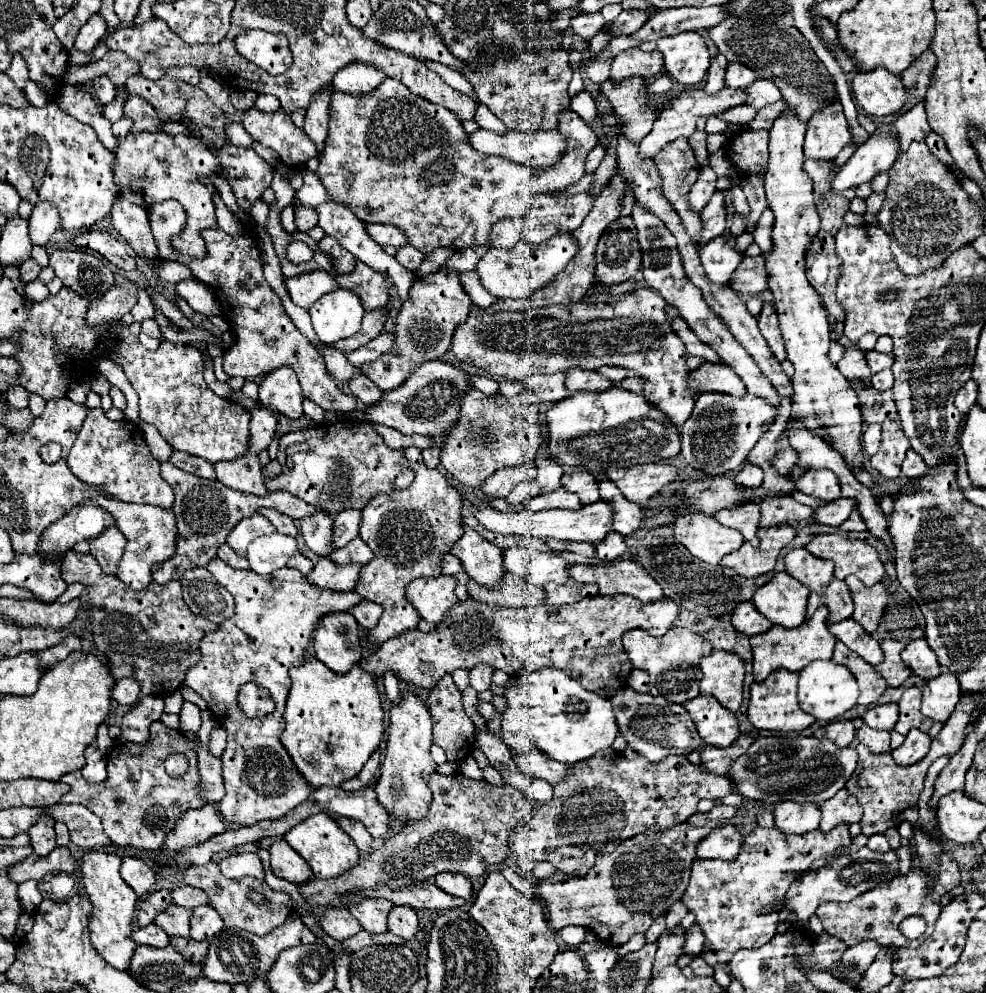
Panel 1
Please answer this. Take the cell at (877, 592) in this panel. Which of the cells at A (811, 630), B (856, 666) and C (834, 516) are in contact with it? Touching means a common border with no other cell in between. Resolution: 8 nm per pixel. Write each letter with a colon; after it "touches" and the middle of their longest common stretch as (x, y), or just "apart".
A: apart
B: apart
C: apart

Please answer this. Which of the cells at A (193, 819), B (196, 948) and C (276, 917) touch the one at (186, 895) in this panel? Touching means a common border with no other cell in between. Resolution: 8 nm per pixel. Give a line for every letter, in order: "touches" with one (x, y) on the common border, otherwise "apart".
A: apart
B: apart
C: touches (201, 890)

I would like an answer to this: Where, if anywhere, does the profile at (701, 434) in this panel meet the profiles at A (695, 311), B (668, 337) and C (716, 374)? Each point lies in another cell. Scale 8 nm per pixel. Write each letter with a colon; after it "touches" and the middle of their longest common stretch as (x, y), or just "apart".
A: touches (763, 398)
B: touches (690, 414)
C: touches (723, 392)

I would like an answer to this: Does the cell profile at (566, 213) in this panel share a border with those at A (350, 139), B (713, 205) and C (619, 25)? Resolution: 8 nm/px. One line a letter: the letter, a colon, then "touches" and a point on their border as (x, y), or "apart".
A: touches (536, 196)
B: apart
C: apart

